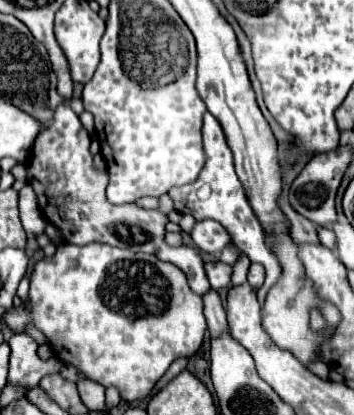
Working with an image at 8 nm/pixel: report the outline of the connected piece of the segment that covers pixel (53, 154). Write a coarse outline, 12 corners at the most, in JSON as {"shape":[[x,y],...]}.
{"shape":[[69,104],[27,160],[45,220],[67,244],[101,242],[179,266],[199,296],[201,256],[167,222],[105,198]]}

